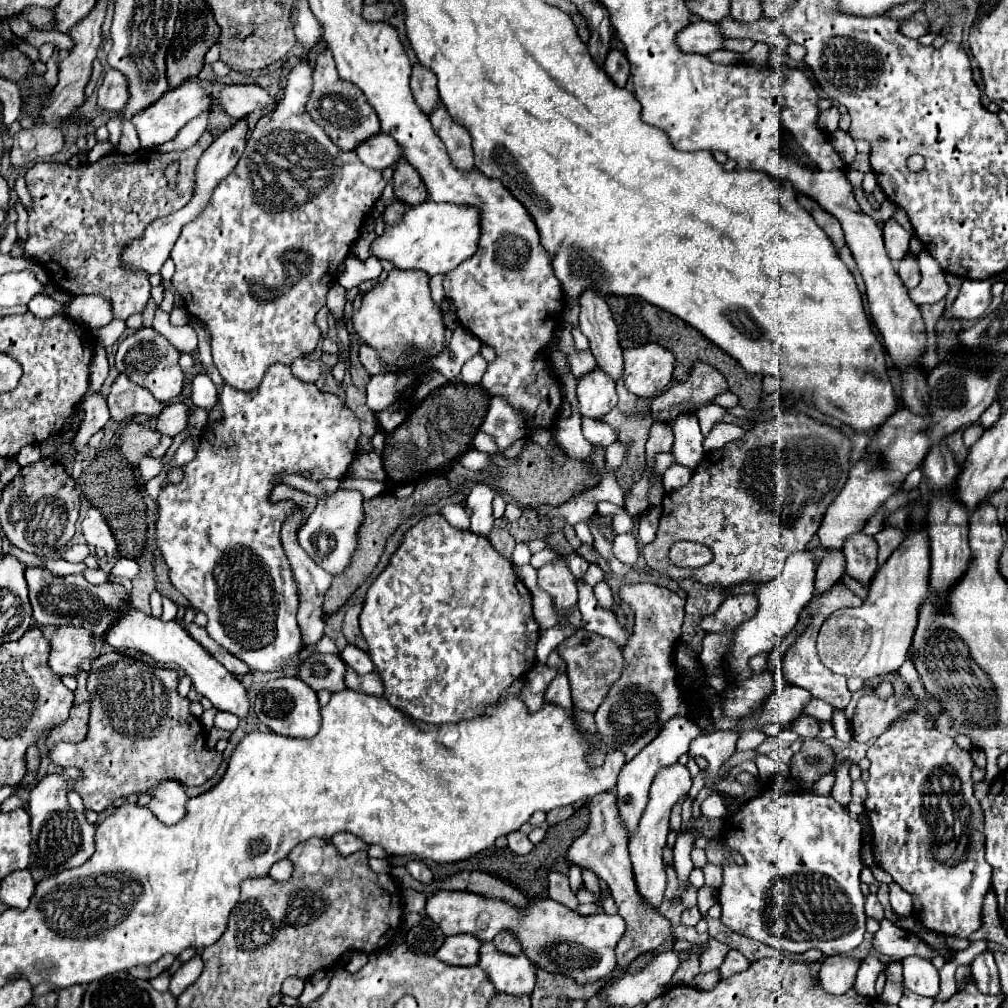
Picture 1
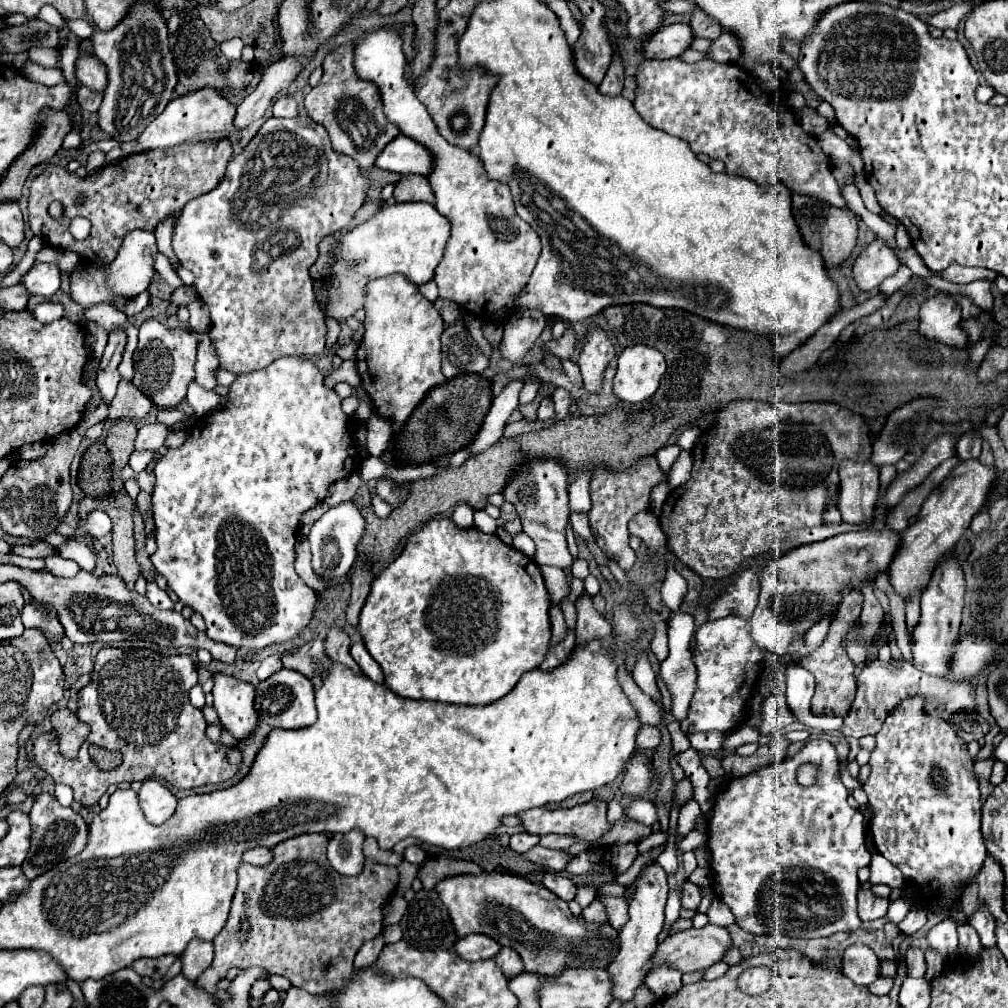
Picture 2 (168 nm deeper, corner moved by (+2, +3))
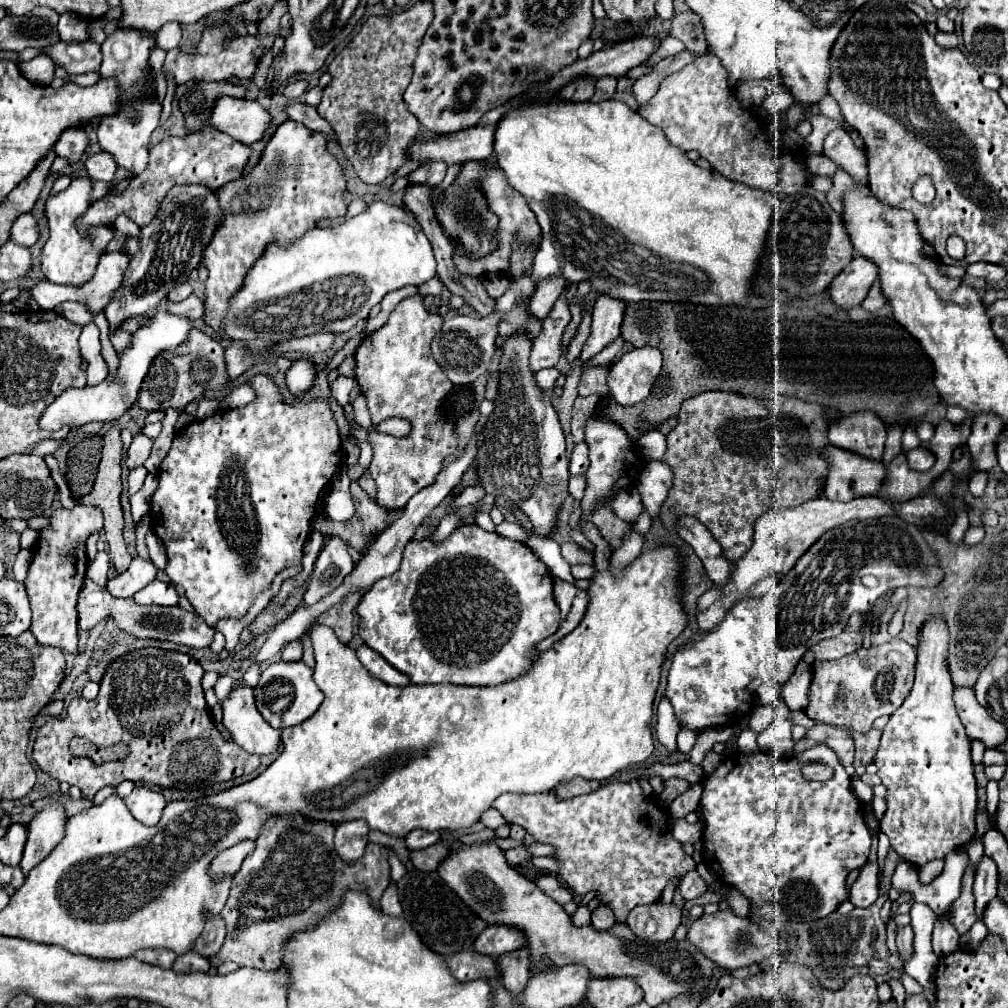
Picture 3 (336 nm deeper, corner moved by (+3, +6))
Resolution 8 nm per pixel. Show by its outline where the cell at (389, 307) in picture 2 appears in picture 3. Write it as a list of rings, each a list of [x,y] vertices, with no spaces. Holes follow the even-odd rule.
[[[414,295],[404,299],[390,313],[388,323],[376,333],[368,335],[356,349],[356,381],[366,397],[372,425],[378,427],[378,423],[394,415],[404,417],[414,425],[412,433],[404,439],[378,433],[376,429],[368,437],[374,451],[370,473],[378,489],[376,503],[386,509],[406,507],[414,493],[430,487],[436,481],[444,459],[454,455],[458,449],[456,423],[442,415],[442,407],[454,393],[454,385],[432,355],[424,351],[424,345],[420,345],[422,341],[430,343],[440,325],[442,317],[426,313],[422,295]]]

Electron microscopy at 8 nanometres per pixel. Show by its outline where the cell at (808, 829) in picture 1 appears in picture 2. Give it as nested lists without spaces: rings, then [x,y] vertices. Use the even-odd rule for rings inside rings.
[[[811,740],[793,758],[769,764],[765,768],[759,768],[757,772],[751,772],[749,776],[733,778],[717,794],[715,806],[713,806],[713,812],[711,812],[711,820],[709,820],[709,850],[711,850],[713,890],[729,906],[729,910],[733,912],[735,924],[741,926],[745,932],[751,932],[751,934],[785,934],[789,938],[813,940],[813,938],[827,938],[827,936],[837,934],[837,932],[853,934],[855,930],[861,928],[861,920],[857,916],[857,890],[859,890],[857,870],[863,868],[863,866],[869,866],[871,854],[865,848],[865,822],[863,822],[863,814],[859,810],[853,810],[847,804],[849,790],[837,778],[837,764],[839,764],[837,752],[835,752],[831,742],[827,742],[827,740]],[[803,764],[813,764],[815,768],[819,768],[819,776],[817,776],[817,782],[813,786],[801,786],[797,782],[797,778],[795,778],[797,768],[803,766]]]

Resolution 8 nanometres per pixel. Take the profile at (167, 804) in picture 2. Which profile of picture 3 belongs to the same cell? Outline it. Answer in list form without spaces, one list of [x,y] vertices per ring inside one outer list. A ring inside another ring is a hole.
[[[136,785],[134,791],[124,797],[124,803],[130,809],[132,817],[142,825],[156,825],[162,817],[162,809],[166,807],[164,797],[144,785]]]

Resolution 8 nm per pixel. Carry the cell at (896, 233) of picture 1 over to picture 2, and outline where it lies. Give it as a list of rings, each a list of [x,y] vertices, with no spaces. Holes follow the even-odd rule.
[[[875,238],[867,246],[867,250],[855,260],[853,276],[861,290],[871,290],[879,286],[887,276],[893,276],[897,268],[899,260],[895,256],[895,250],[881,238]]]

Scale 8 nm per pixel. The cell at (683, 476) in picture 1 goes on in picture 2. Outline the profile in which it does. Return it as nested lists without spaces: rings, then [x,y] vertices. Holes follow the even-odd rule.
[[[681,452],[681,456],[675,460],[675,464],[669,470],[669,486],[671,488],[683,486],[691,476],[691,468],[693,468],[691,452]]]

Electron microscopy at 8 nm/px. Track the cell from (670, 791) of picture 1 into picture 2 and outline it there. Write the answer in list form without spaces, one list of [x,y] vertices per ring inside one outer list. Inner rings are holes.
[[[657,862],[647,864],[633,882],[633,892],[629,900],[629,922],[619,930],[619,954],[607,968],[609,974],[613,976],[615,996],[621,1002],[633,998],[635,988],[643,984],[645,970],[649,968],[649,960],[657,948],[657,936],[663,930],[663,920],[665,920],[663,910],[665,910],[667,890],[669,890],[667,874]]]

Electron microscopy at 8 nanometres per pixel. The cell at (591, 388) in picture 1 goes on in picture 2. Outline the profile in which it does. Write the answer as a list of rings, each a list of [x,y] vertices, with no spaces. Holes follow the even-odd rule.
[[[593,328],[585,340],[585,346],[579,356],[579,368],[583,376],[585,390],[589,394],[599,394],[603,388],[603,372],[609,366],[609,362],[615,356],[613,344],[607,340],[607,336],[599,330]]]

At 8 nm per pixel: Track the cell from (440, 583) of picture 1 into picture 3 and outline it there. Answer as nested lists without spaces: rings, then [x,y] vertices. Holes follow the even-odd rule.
[[[466,525],[466,527],[456,527],[448,539],[444,539],[442,543],[432,543],[430,535],[434,531],[428,531],[428,537],[422,541],[410,541],[404,549],[404,557],[402,557],[402,565],[400,569],[392,575],[392,577],[384,577],[380,581],[376,581],[376,585],[372,585],[372,589],[366,591],[366,595],[362,597],[360,605],[358,605],[358,615],[360,615],[360,623],[358,623],[358,633],[362,637],[362,641],[374,649],[376,653],[380,653],[392,667],[396,667],[398,671],[406,673],[410,677],[412,683],[418,685],[428,685],[428,683],[456,683],[456,685],[500,685],[508,679],[514,679],[522,673],[526,673],[532,667],[532,653],[538,641],[550,637],[556,633],[558,629],[558,621],[560,621],[560,609],[554,601],[552,595],[552,575],[548,571],[548,567],[532,553],[532,549],[528,549],[526,545],[500,537],[498,533],[488,533],[484,529],[480,529],[478,525]]]

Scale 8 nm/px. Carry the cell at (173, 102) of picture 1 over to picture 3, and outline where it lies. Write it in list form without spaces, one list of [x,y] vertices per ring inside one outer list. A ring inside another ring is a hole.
[[[220,97],[212,111],[212,125],[246,145],[260,141],[270,123],[270,113],[258,101]]]

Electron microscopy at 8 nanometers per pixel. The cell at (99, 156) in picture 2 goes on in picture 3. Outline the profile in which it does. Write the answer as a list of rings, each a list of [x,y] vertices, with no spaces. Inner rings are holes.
[[[78,177],[70,183],[68,189],[64,189],[60,193],[52,193],[46,201],[46,217],[48,217],[48,225],[50,225],[50,239],[42,251],[42,273],[52,283],[78,287],[78,285],[84,285],[86,281],[90,281],[92,273],[96,271],[100,255],[106,251],[106,245],[110,243],[110,239],[116,233],[116,229],[112,225],[90,227],[92,233],[88,233],[88,237],[78,233],[74,223],[88,209],[88,193],[90,193],[88,177]]]

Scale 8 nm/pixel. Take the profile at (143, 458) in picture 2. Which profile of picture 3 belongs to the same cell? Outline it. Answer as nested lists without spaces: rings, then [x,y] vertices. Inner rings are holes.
[[[136,467],[130,471],[130,475],[128,475],[128,497],[132,497],[144,485],[146,475],[148,475],[148,471],[144,467]]]

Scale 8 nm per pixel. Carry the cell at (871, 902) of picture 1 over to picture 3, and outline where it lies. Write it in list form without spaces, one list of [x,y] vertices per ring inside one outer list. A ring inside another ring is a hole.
[[[868,861],[850,889],[850,903],[856,907],[870,907],[878,893],[878,861]]]

